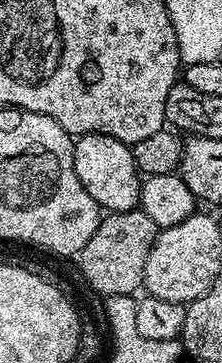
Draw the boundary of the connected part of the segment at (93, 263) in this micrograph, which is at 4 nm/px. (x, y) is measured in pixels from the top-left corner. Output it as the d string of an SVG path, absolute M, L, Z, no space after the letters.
M141 210L112 212L103 215L96 226L96 234L88 238L87 244L78 251L76 263L86 279L86 284L102 298L108 296L134 296L137 288L143 287L144 266L148 254L156 242L160 229L148 214Z

